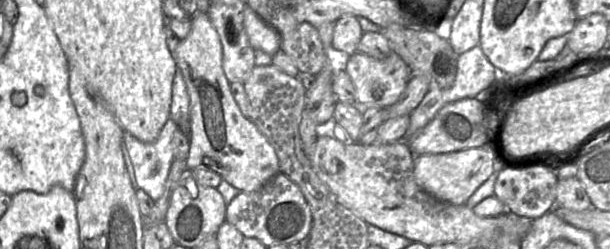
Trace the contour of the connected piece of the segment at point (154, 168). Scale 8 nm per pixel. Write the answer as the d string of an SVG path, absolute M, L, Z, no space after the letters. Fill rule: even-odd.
M170 117L163 126L158 138L152 143L144 143L128 132L124 132L122 151L125 165L134 190L144 190L154 201L164 193L165 183L174 162L171 141L178 125Z

